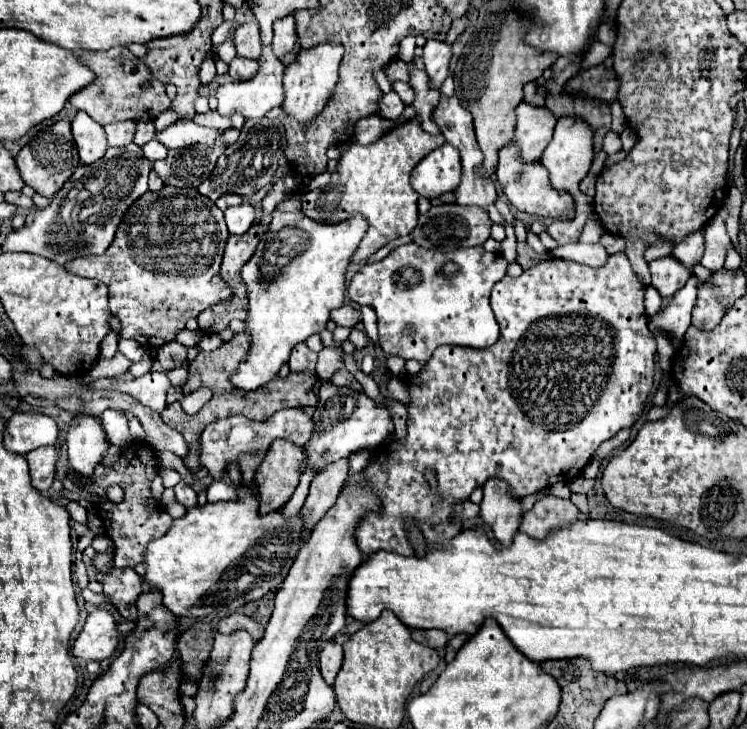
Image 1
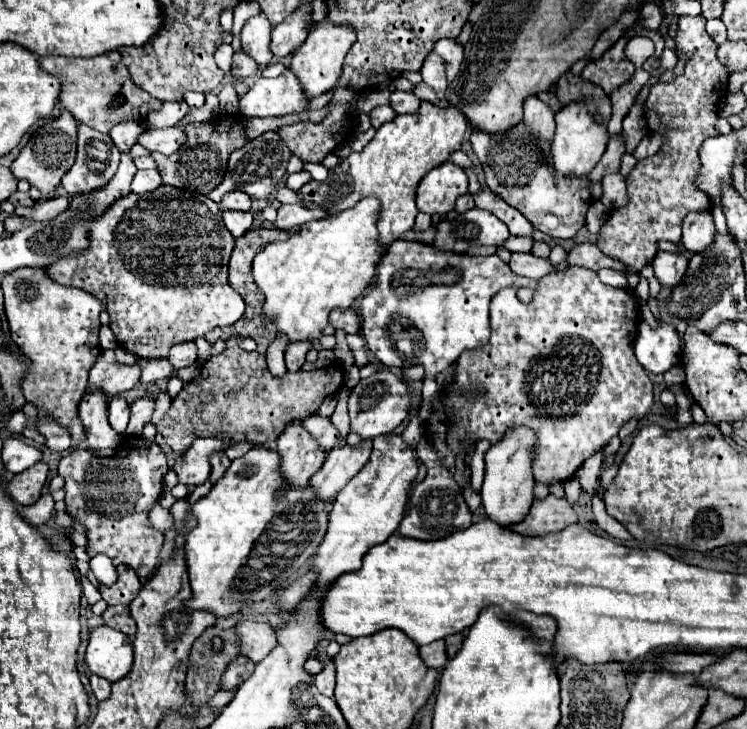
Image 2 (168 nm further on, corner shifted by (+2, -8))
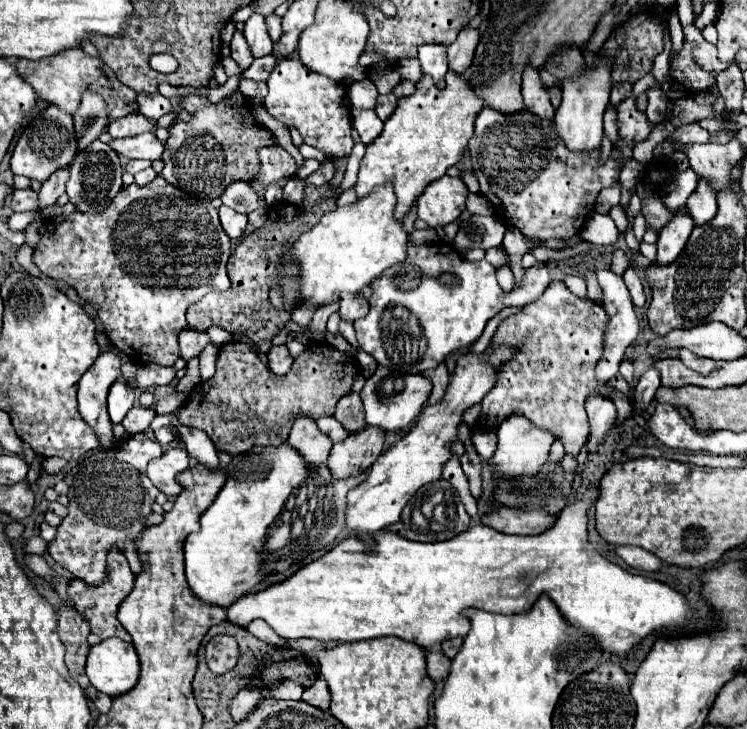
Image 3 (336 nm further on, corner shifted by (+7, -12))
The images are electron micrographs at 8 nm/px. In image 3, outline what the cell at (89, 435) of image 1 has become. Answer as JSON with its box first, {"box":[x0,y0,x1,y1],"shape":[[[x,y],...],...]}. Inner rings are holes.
{"box":[77,352,121,450],"shape":[[[101,352],[93,368],[79,380],[77,402],[81,418],[93,428],[103,450],[113,446],[113,424],[107,414],[107,392],[121,376],[121,356],[115,352]]]}

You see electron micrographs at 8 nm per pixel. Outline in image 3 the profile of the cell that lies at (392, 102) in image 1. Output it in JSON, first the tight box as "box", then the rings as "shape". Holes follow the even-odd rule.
{"box":[351,110,383,144],"shape":[[[353,110],[351,118],[363,144],[373,142],[383,130],[383,120],[375,114],[375,110]]]}

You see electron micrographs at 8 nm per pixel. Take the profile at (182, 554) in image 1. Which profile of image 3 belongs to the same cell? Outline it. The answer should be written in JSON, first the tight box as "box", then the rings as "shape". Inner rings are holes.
{"box":[185,444,361,608],"shape":[[[287,444],[251,448],[231,458],[223,488],[201,514],[201,530],[185,540],[185,574],[199,600],[229,608],[245,594],[287,580],[309,562],[313,552],[337,540],[345,522],[345,496],[353,484],[361,482],[361,476],[337,482],[321,464],[311,492],[309,472],[299,452]],[[299,500],[305,500],[305,516],[295,518]]]}

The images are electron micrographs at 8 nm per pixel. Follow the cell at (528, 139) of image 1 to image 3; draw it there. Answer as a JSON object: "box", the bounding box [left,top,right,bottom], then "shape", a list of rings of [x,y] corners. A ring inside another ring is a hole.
{"box":[523,68,555,120],"shape":[[[527,68],[523,72],[523,98],[525,98],[525,108],[545,120],[553,120],[553,112],[555,108],[549,102],[547,90],[541,84],[541,78],[537,74],[537,70]]]}

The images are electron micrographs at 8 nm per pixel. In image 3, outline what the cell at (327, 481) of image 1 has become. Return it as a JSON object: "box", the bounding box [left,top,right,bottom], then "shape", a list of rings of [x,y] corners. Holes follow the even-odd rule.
{"box":[327,428,385,480],"shape":[[[363,428],[361,432],[349,434],[345,442],[333,444],[327,466],[333,480],[343,480],[349,476],[359,476],[373,464],[377,452],[383,450],[385,432],[381,428]]]}

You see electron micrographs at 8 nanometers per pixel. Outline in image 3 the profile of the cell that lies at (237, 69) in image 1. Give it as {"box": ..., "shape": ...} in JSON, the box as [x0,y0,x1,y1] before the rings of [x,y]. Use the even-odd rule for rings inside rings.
{"box":[231,30,253,70],"shape":[[[237,30],[233,40],[231,40],[231,58],[239,64],[241,70],[245,70],[253,64],[253,54],[249,52],[249,46],[247,46],[241,30]]]}

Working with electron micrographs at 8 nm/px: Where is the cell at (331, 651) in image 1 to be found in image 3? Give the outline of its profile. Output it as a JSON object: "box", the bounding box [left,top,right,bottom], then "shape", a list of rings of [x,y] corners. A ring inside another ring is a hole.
{"box":[303,676,331,710],"shape":[[[319,676],[319,678],[313,682],[313,686],[305,688],[303,700],[309,702],[309,704],[313,704],[313,706],[317,706],[317,708],[327,710],[327,708],[329,708],[329,702],[331,702],[331,694],[329,694],[327,682]]]}

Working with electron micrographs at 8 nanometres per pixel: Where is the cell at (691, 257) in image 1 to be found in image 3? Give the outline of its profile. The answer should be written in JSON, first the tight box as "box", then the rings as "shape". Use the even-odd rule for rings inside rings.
{"box":[685,178,717,226],"shape":[[[699,178],[697,192],[693,196],[689,196],[685,208],[687,208],[687,214],[693,218],[695,226],[707,224],[709,220],[715,218],[715,214],[717,214],[717,200],[713,196],[713,188],[709,188],[709,184],[705,184],[703,178]]]}

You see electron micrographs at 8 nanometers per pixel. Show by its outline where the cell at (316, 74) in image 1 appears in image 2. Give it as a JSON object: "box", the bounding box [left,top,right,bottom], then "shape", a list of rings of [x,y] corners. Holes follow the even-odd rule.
{"box":[290,18,356,98],"shape":[[[326,18],[322,22],[316,22],[316,26],[308,34],[308,40],[304,40],[304,44],[294,52],[292,64],[290,64],[300,84],[304,86],[304,92],[308,98],[320,96],[336,84],[336,80],[342,74],[346,52],[352,48],[354,40],[356,40],[356,32],[350,24],[332,24],[332,20],[326,20]]]}

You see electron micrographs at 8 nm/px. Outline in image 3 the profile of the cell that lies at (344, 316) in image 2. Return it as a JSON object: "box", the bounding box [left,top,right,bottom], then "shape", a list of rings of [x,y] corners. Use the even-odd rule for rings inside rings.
{"box":[337,294,369,322],"shape":[[[363,294],[361,296],[339,296],[337,304],[339,304],[337,314],[341,316],[341,320],[347,320],[347,322],[355,322],[367,316],[367,310],[369,310],[369,302],[365,300]]]}

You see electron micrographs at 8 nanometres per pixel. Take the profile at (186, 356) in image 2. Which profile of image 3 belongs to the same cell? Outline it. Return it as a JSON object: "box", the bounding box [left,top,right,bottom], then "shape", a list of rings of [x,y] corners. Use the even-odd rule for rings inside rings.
{"box":[179,328,209,362],"shape":[[[185,328],[179,336],[179,356],[189,362],[191,358],[199,356],[199,352],[209,344],[207,332],[195,332],[193,328]]]}

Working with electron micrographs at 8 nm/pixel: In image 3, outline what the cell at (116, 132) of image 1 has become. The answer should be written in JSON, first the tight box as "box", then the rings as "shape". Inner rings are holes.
{"box":[107,112,155,138],"shape":[[[135,112],[135,114],[123,116],[121,120],[115,120],[113,124],[109,124],[107,132],[111,134],[111,138],[129,138],[129,136],[137,136],[137,134],[149,132],[153,128],[155,126],[153,126],[151,120],[147,120],[141,112]]]}

